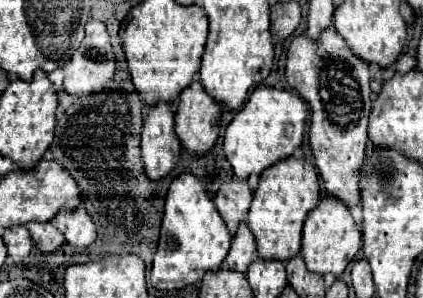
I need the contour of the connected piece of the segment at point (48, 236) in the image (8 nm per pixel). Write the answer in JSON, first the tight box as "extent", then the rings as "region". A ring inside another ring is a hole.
{"extent":[27,222,65,252],"region":[[[29,222],[27,230],[41,252],[55,252],[65,242],[63,234],[53,226],[53,222]]]}

